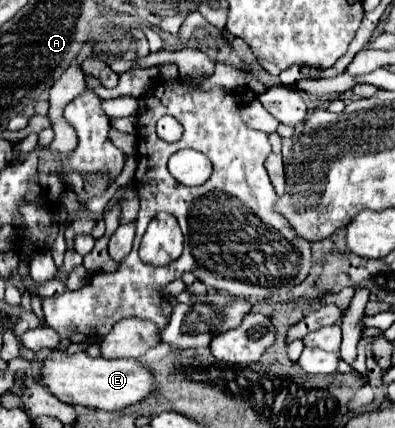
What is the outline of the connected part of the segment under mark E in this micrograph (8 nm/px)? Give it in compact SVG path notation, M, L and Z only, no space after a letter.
M53 350L39 368L37 384L49 390L53 396L67 404L81 404L85 408L99 408L99 410L123 410L131 404L137 404L141 398L149 396L155 388L153 374L143 368L133 358L123 360L109 360L109 358L91 358L87 352L67 354L65 350Z

